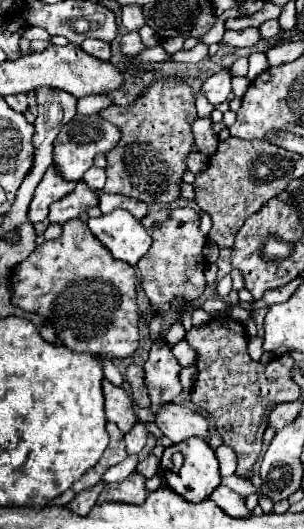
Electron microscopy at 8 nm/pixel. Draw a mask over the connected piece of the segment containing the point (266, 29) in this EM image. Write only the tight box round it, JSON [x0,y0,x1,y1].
[260,19,282,39]

